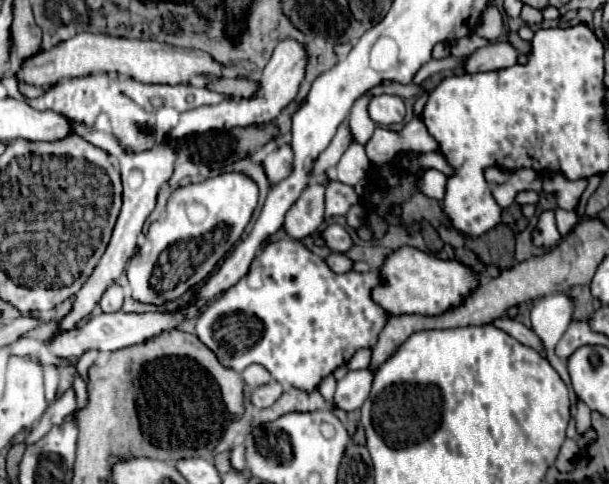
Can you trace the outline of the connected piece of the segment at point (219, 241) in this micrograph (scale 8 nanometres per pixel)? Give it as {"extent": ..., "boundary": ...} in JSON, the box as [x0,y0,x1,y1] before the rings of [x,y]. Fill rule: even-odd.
{"extent":[127,174,257,306],"boundary":[[[221,174],[215,178],[209,178],[199,184],[189,184],[183,188],[177,188],[165,208],[165,216],[159,218],[149,226],[145,244],[139,248],[139,252],[129,260],[127,264],[127,278],[129,278],[129,290],[131,298],[141,304],[155,304],[163,306],[165,302],[181,298],[191,286],[205,280],[219,260],[227,256],[227,252],[239,242],[245,226],[251,220],[251,214],[257,206],[257,186],[253,180],[249,180],[243,174]]]}

